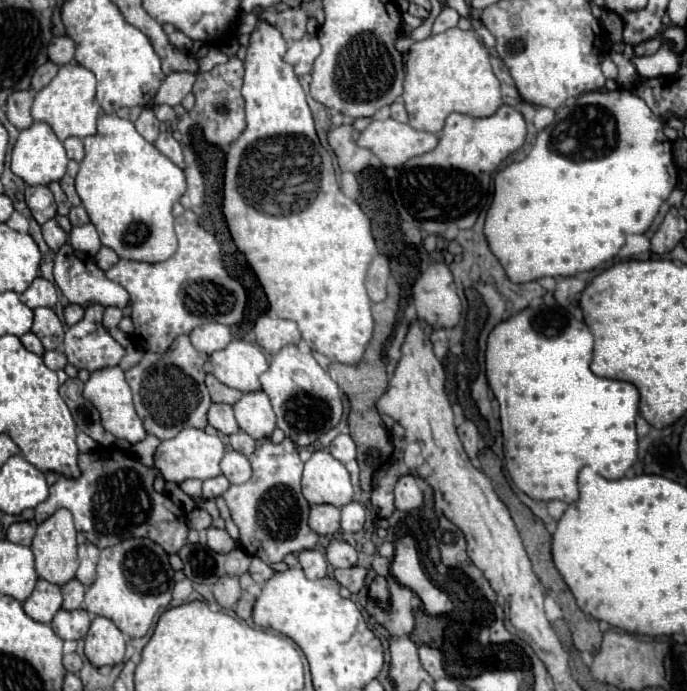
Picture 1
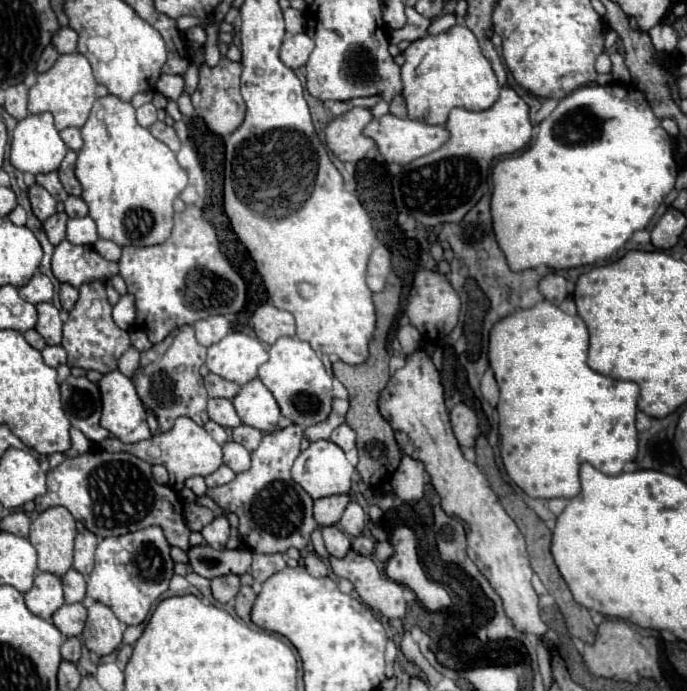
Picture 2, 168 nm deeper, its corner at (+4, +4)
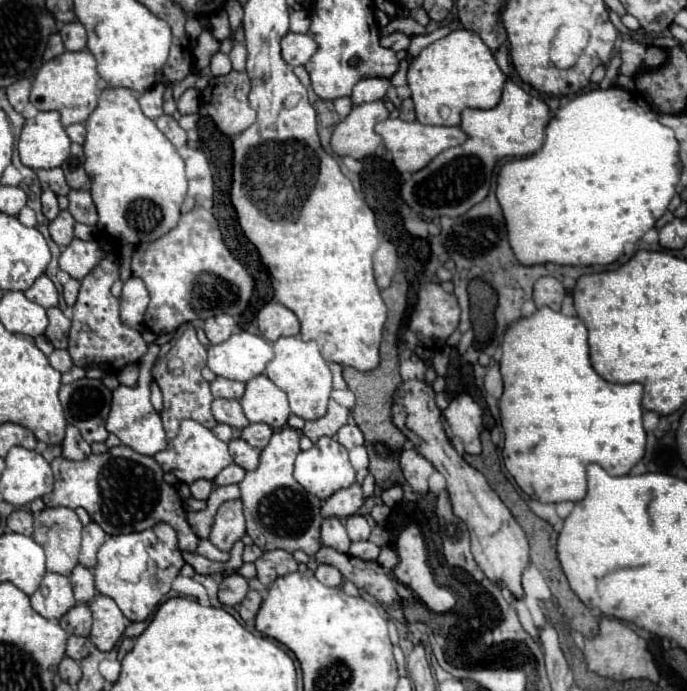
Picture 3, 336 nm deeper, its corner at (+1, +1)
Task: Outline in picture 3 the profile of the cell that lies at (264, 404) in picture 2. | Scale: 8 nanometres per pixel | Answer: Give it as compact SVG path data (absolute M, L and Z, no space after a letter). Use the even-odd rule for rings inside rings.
M263 374L247 382L241 406L249 422L265 422L273 426L273 430L283 428L291 414L287 394Z

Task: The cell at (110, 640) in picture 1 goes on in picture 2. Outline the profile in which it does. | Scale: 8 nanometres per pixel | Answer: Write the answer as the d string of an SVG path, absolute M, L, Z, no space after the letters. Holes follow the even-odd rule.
M94 603L88 609L88 621L82 637L84 645L96 655L110 655L122 645L122 625L106 605Z

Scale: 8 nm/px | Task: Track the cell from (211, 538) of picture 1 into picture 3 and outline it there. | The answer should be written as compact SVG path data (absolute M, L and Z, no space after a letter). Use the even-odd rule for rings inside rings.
M241 500L223 502L215 514L215 522L209 534L209 542L219 550L229 552L237 540L245 536L245 518Z

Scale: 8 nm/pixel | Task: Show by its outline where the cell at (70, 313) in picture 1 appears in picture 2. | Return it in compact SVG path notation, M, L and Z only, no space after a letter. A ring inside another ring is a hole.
M62 285L60 289L60 303L62 303L62 309L70 311L74 307L74 303L78 301L78 291L72 287L72 285Z

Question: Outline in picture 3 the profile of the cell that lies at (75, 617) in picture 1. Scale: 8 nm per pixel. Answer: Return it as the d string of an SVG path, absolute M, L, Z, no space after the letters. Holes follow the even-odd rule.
M75 604L61 620L61 628L67 634L77 634L77 636L89 636L91 632L91 610L87 604Z

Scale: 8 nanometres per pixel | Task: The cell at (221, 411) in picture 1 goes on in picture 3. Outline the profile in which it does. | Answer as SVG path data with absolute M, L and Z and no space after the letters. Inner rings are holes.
M215 398L211 404L213 416L217 422L229 424L233 428L245 428L249 426L249 420L243 414L243 408L239 400L225 400L225 398Z

